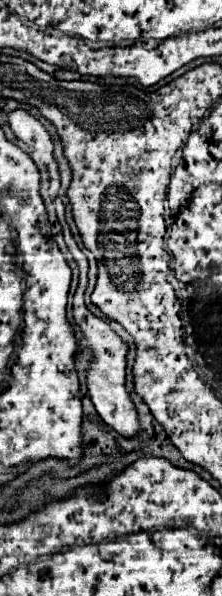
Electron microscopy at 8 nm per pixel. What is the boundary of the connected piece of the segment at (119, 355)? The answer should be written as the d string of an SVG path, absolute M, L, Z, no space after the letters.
M62 206L56 208L58 212L58 220L62 224L62 232L64 232L64 240L68 244L68 250L72 252L74 260L78 262L78 268L80 268L80 282L78 282L78 288L76 288L76 294L74 294L74 320L76 324L80 326L84 338L90 342L90 346L94 348L94 356L96 356L96 362L92 364L92 368L88 370L88 392L90 392L90 400L94 402L100 418L110 426L114 428L120 436L124 438L134 438L138 432L140 432L140 424L138 424L138 412L130 400L130 394L126 390L126 354L128 354L128 344L108 326L106 320L100 320L96 318L84 304L84 290L86 290L86 272L88 272L88 260L84 256L84 252L78 248L68 224L66 224L66 218L64 218L64 210Z

